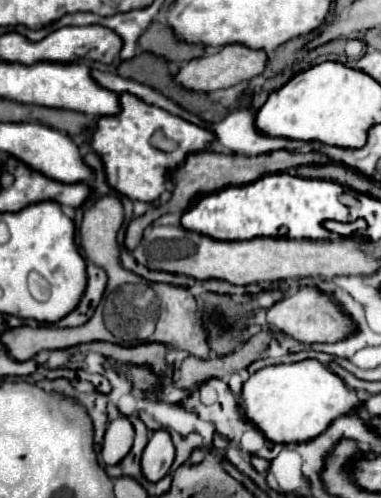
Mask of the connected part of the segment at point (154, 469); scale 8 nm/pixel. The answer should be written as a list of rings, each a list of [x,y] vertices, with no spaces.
[[[156,430],[142,454],[142,472],[150,482],[162,480],[174,462],[174,444],[166,430]]]

